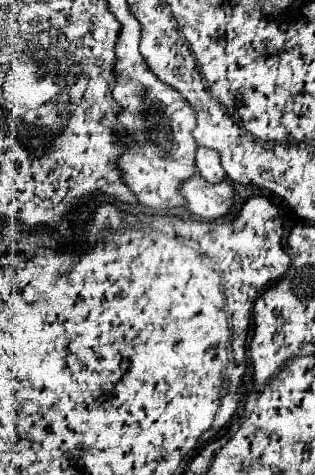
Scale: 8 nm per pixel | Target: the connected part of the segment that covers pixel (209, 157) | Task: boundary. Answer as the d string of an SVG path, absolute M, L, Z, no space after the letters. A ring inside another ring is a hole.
M205 147L197 149L197 169L201 177L209 183L219 183L225 179L219 155L213 149L205 149Z

